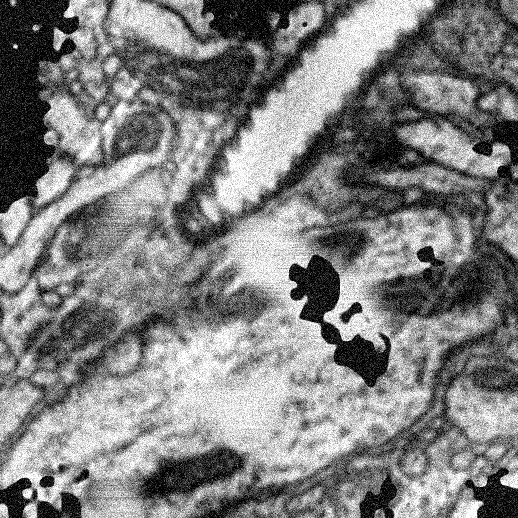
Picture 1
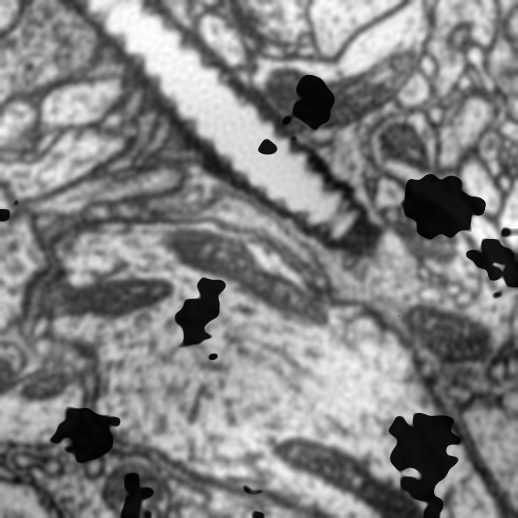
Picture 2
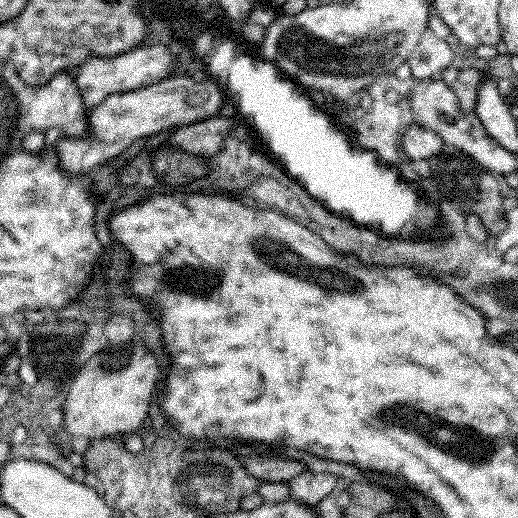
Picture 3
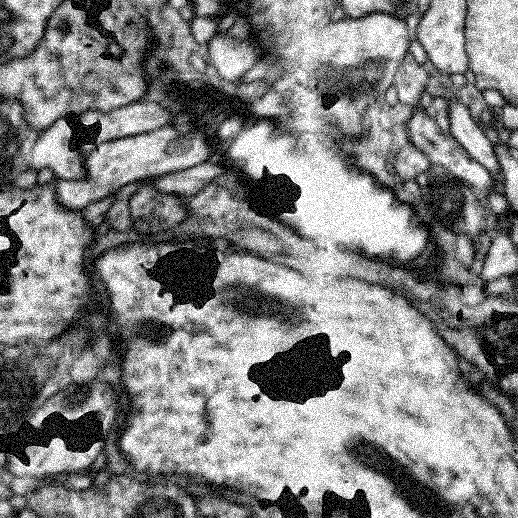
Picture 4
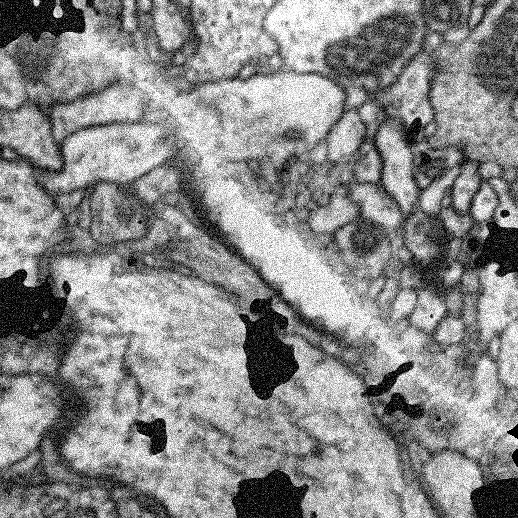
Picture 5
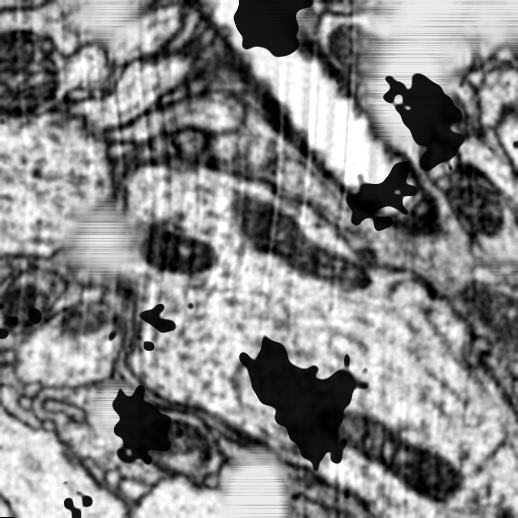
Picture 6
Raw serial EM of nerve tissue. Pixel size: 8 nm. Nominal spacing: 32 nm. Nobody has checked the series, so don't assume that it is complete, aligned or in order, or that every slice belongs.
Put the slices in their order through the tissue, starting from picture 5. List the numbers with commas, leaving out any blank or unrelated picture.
5, 4, 3, 6, 2, 1

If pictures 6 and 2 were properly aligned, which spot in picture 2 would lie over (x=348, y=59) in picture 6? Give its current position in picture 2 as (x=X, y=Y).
(x=283, y=101)

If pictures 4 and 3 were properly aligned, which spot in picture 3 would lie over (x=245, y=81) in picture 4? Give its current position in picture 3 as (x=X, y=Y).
(x=246, y=19)

